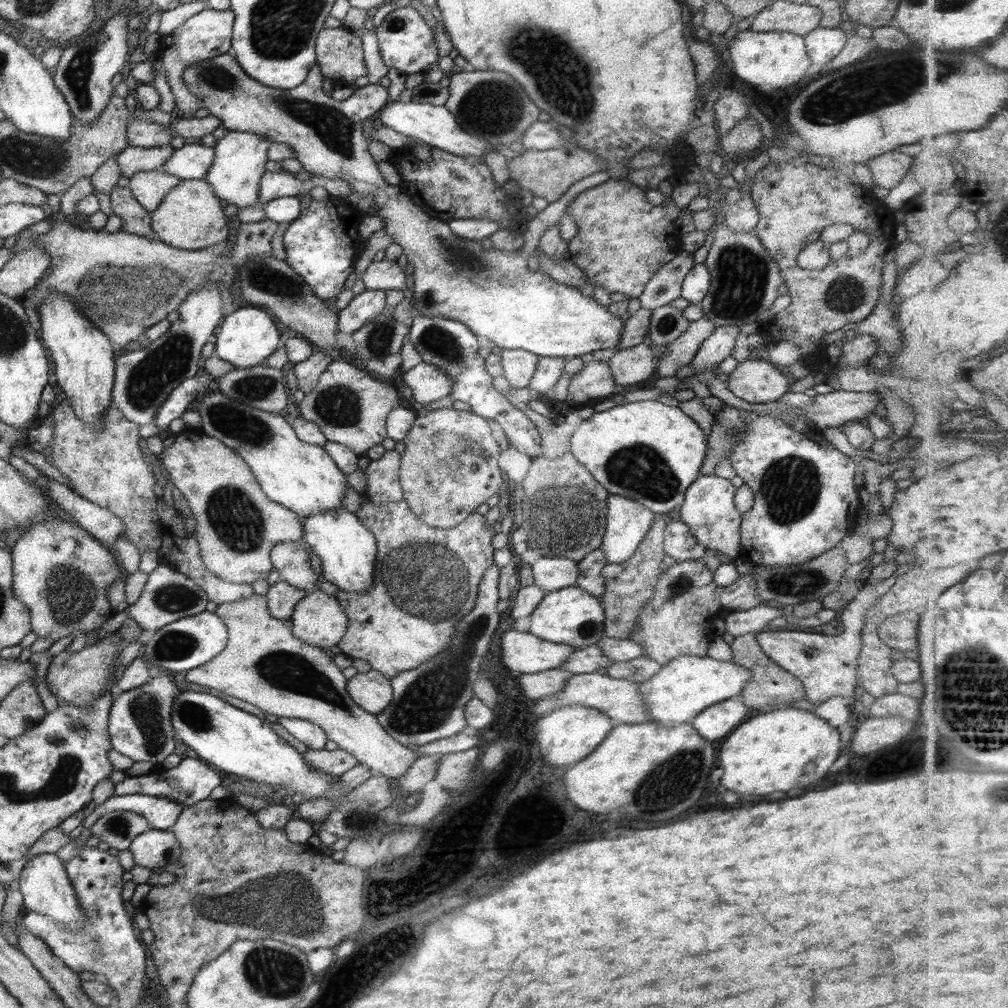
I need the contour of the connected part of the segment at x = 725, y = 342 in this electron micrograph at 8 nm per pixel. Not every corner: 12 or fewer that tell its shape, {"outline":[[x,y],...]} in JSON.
{"outline":[[716,327],[690,362],[694,372],[717,366],[735,346],[739,330]]}

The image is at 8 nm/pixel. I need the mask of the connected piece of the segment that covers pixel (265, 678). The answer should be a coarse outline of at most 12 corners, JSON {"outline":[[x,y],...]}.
{"outline":[[265,595],[219,604],[227,644],[184,671],[316,724],[388,781],[415,760]]}

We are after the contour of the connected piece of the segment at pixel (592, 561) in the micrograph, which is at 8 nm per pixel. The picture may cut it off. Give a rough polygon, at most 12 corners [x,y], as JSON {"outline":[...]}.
{"outline":[[600,548],[578,561],[574,587],[594,597],[605,592]]}

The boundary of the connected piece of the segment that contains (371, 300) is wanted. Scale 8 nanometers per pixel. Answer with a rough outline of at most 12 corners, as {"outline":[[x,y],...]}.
{"outline":[[364,290],[337,312],[352,334],[381,315],[382,290]]}

